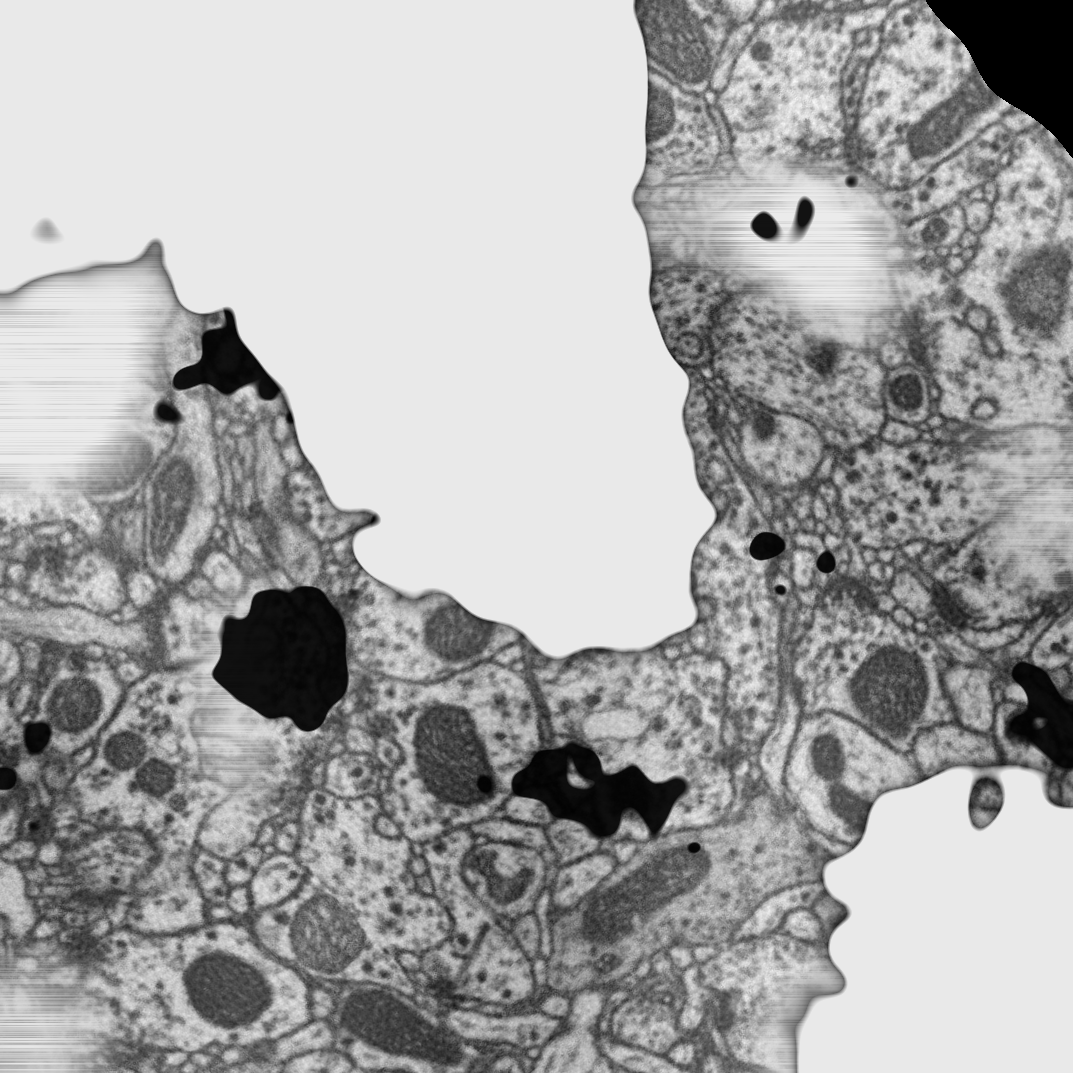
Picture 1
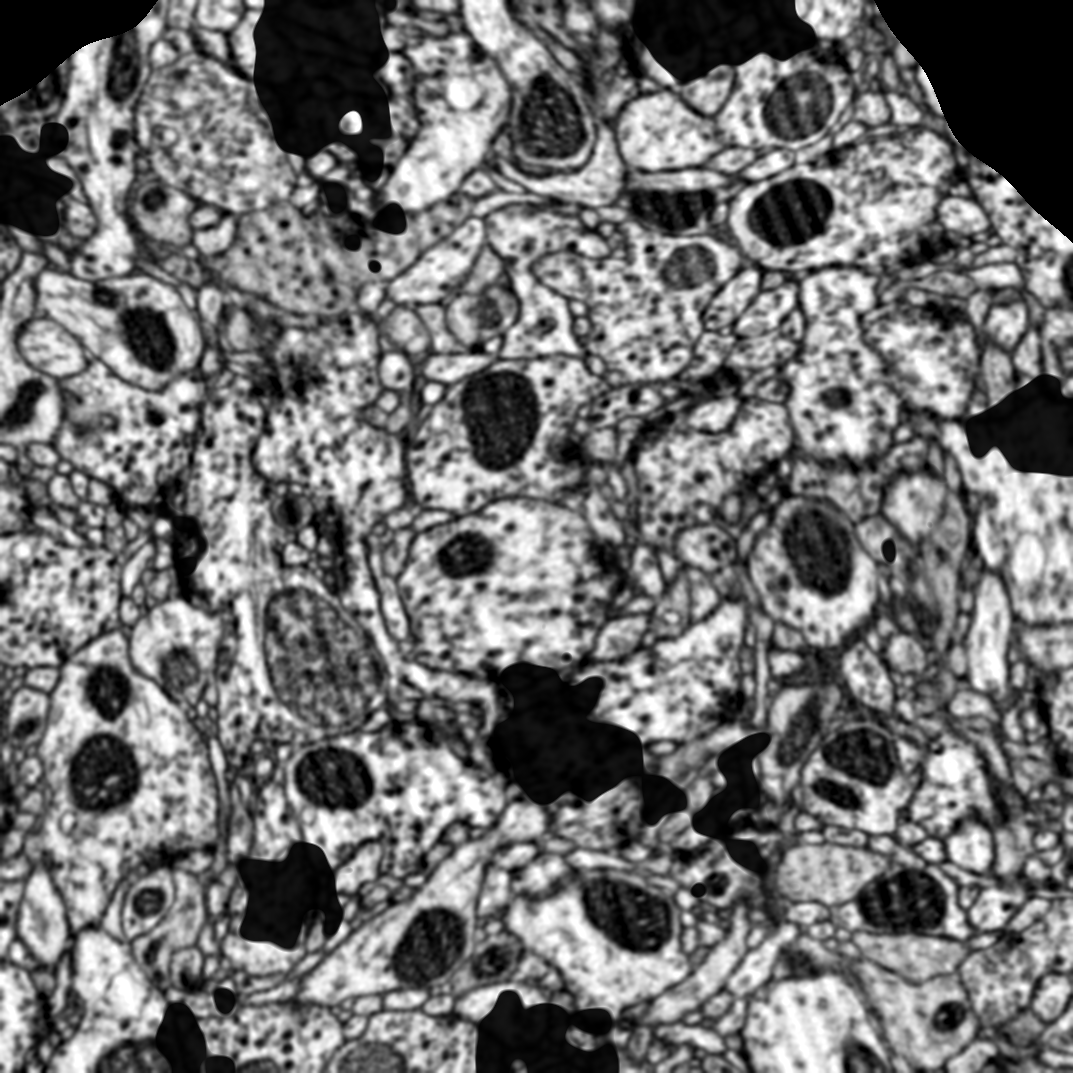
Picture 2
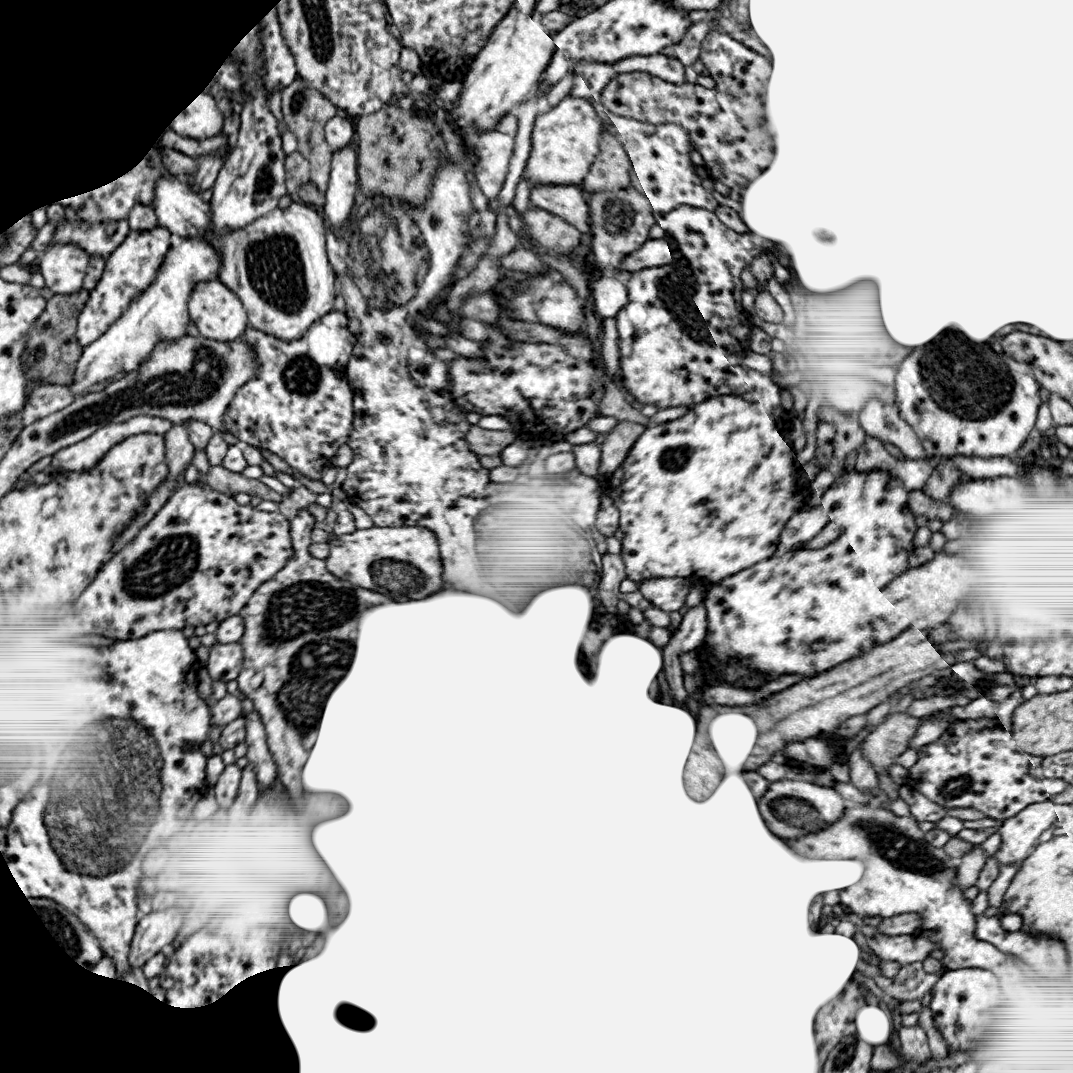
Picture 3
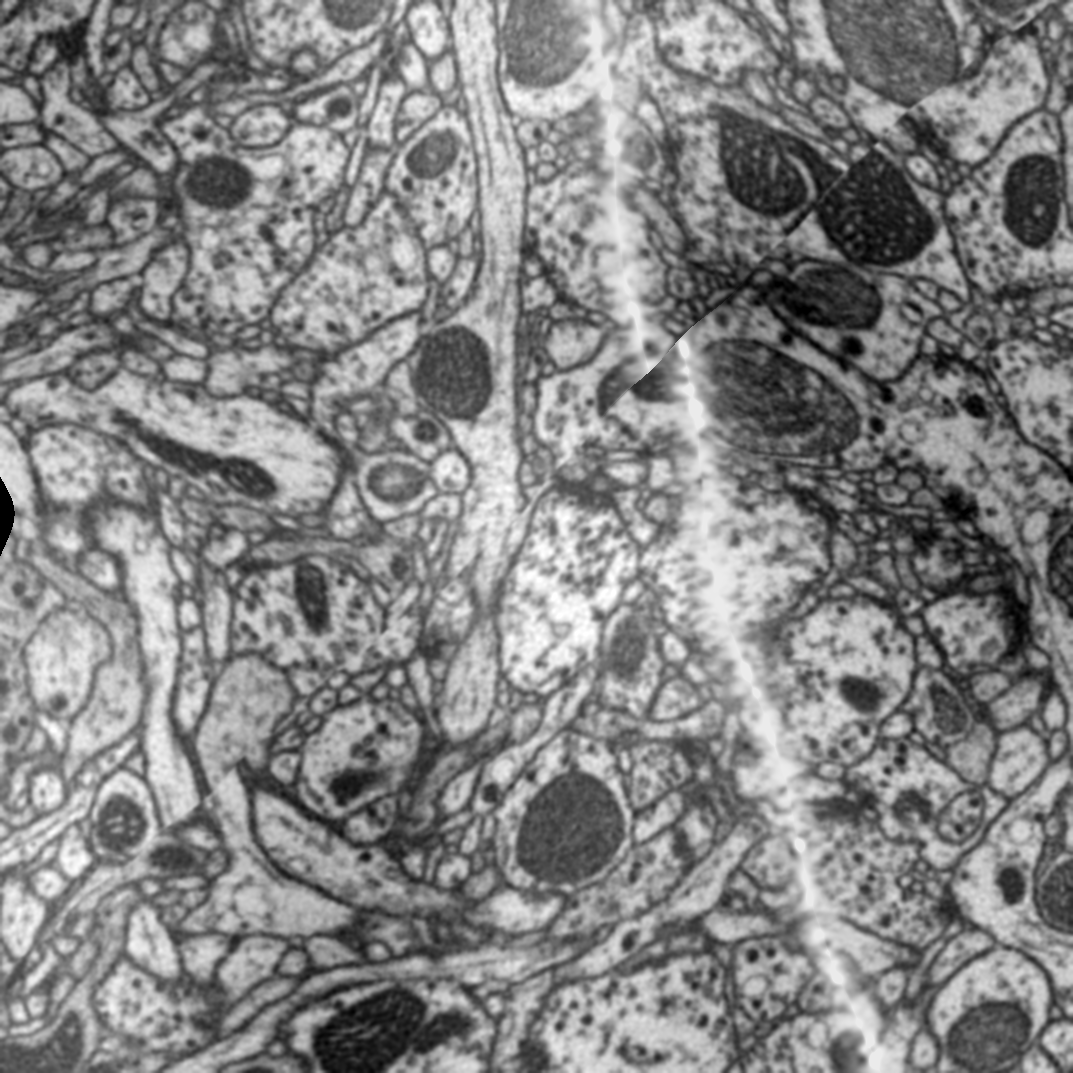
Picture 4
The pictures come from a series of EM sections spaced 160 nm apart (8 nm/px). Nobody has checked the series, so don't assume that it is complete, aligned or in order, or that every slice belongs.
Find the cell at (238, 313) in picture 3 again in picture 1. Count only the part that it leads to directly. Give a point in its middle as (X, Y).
(947, 752)

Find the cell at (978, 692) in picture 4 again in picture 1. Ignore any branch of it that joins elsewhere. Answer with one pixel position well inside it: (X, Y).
(573, 837)

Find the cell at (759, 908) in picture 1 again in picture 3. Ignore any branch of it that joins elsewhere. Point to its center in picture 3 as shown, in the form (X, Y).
(344, 181)

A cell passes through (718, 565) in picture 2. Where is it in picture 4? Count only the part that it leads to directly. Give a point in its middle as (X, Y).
(676, 699)

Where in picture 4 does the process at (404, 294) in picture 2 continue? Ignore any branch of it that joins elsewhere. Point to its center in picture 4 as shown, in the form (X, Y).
(1021, 757)

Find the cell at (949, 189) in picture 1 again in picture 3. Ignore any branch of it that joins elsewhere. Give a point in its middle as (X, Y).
(155, 931)

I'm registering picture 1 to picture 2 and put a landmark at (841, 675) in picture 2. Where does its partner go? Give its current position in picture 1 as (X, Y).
(148, 554)

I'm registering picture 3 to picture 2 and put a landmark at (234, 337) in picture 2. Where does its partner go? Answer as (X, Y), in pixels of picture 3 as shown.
(369, 276)

